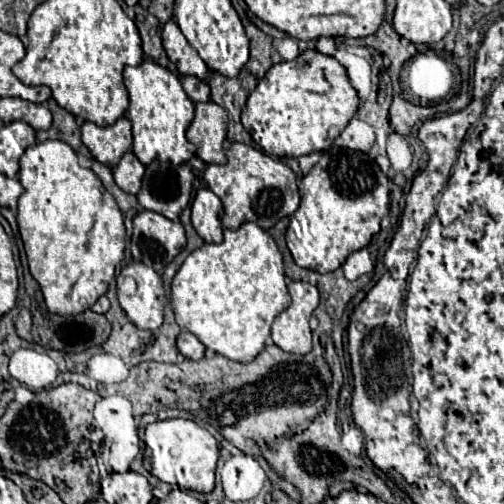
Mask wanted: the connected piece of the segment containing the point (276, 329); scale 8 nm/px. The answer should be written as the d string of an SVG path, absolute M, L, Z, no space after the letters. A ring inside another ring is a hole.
M290 282L288 292L292 304L274 318L272 322L272 340L286 352L308 354L312 350L312 334L308 320L318 306L318 290L308 282Z

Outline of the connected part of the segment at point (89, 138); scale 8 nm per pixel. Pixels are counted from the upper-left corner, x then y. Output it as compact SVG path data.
M126 116L118 118L110 126L98 126L84 122L82 142L94 154L94 158L106 166L116 166L124 152L132 148L132 126Z

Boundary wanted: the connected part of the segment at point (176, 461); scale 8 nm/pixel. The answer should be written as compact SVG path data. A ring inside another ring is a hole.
M174 418L158 420L146 426L146 450L144 450L144 468L162 482L176 484L194 492L212 492L214 490L214 470L218 462L218 442L202 426L192 420Z

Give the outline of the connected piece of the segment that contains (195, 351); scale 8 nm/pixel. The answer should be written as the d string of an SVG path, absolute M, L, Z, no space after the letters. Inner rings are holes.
M180 332L178 338L176 338L176 346L178 350L182 352L184 358L190 358L190 360L200 360L204 356L204 344L190 332Z

